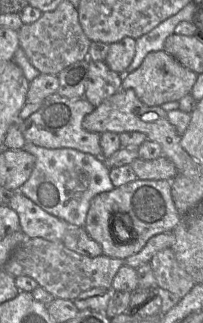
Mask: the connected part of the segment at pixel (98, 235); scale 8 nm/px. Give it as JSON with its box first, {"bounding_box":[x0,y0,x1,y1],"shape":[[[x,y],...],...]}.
{"bounding_box":[84,179,180,260],"shape":[[[136,179],[93,197],[84,229],[101,246],[103,255],[124,260],[140,252],[153,236],[172,232],[180,218],[171,196],[170,181]]]}

